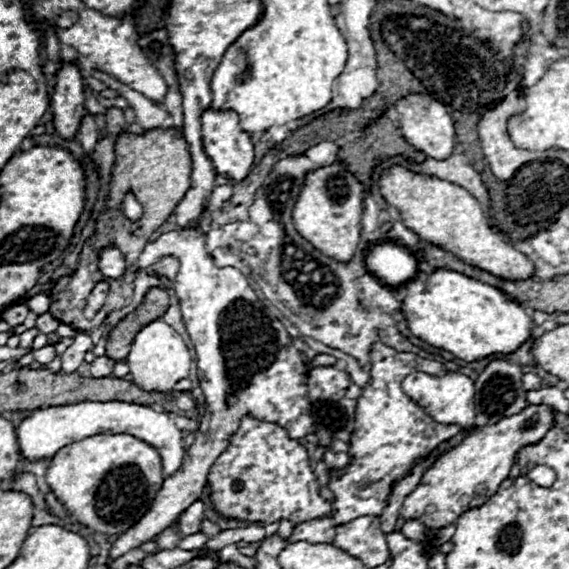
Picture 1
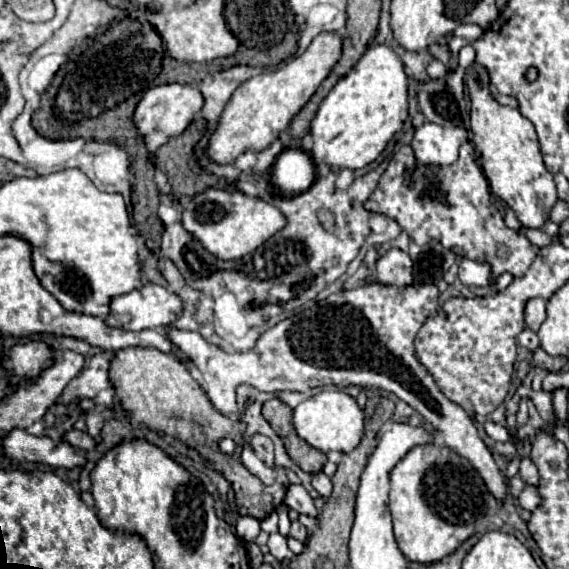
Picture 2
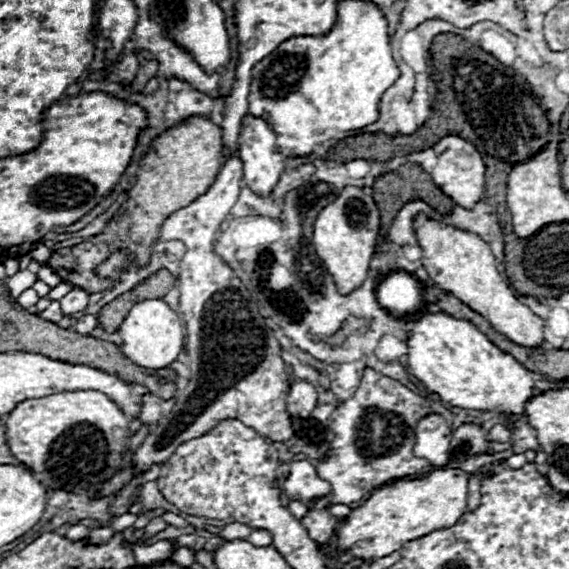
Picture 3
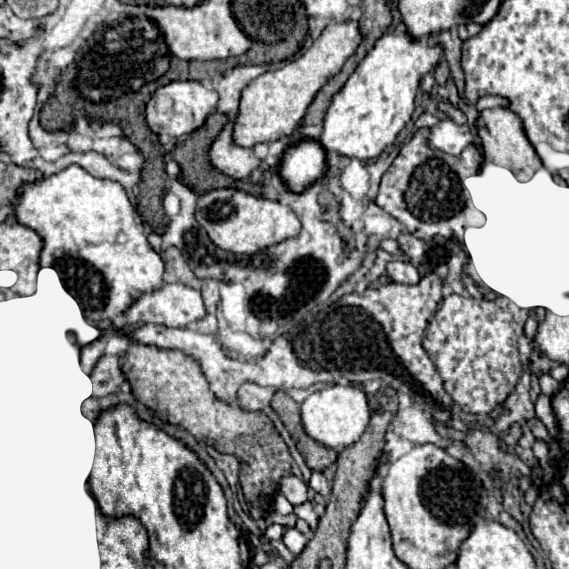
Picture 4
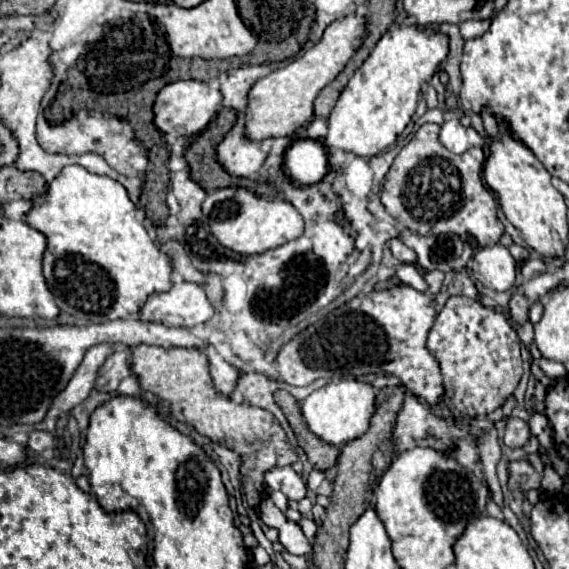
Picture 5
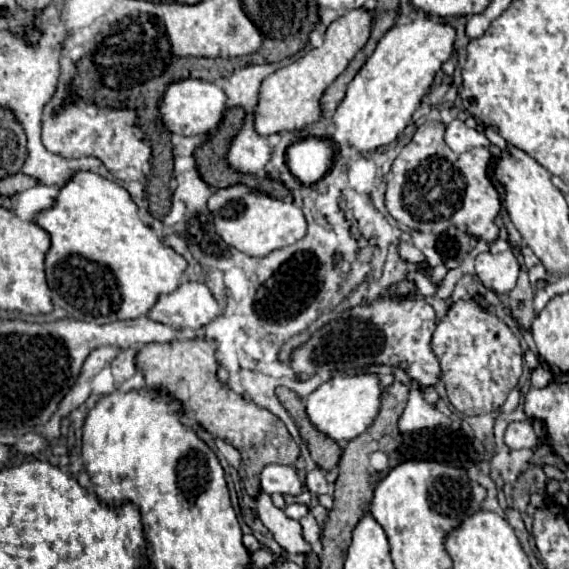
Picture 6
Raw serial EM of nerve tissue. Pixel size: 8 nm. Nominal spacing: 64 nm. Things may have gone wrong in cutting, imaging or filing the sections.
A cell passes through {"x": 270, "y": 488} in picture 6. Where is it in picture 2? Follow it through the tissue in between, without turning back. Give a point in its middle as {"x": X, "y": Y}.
{"x": 296, "y": 497}

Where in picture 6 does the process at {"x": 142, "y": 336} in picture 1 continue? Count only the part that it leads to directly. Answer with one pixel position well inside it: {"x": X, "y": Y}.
{"x": 343, "y": 407}

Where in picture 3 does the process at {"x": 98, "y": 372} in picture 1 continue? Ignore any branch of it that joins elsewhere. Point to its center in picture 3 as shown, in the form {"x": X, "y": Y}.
{"x": 84, "y": 326}

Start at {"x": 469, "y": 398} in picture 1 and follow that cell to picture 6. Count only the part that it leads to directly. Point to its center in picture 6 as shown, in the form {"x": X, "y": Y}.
{"x": 461, "y": 139}

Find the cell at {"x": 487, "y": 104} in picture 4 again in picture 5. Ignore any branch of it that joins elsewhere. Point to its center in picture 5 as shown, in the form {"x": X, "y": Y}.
{"x": 492, "y": 128}

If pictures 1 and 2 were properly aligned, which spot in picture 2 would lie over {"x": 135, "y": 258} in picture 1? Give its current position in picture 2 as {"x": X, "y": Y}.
{"x": 225, "y": 424}

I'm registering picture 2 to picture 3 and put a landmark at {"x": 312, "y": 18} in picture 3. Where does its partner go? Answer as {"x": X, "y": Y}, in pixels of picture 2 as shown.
{"x": 19, "y": 252}

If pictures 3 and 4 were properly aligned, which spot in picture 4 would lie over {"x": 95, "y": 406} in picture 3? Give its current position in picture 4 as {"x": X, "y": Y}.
{"x": 403, "y": 476}

